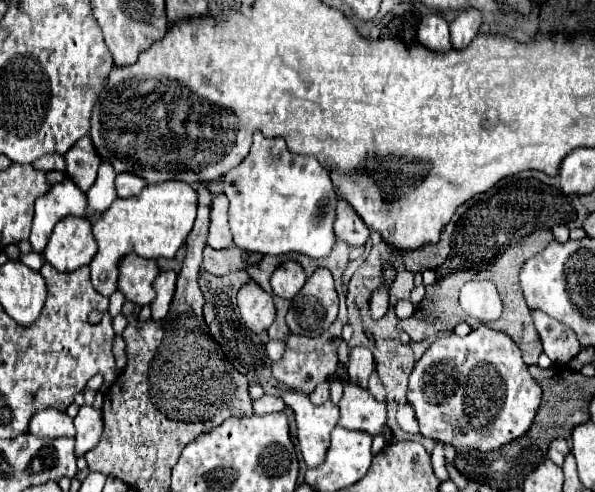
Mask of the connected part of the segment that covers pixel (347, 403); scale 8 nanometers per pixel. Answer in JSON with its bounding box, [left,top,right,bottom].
[338,383,390,437]

